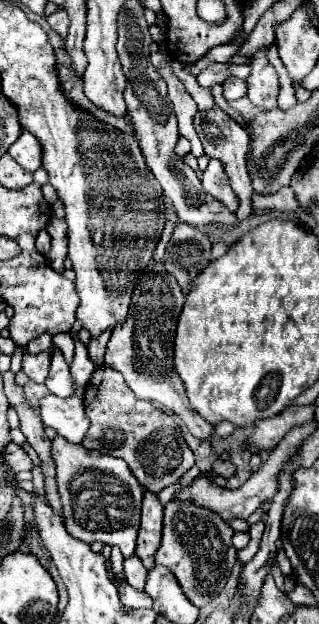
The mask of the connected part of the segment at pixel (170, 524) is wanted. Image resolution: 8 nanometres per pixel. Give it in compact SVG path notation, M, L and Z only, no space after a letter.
M172 498L164 506L164 530L162 544L156 552L156 564L162 564L172 570L180 582L188 600L202 608L216 594L222 592L232 566L236 564L236 548L232 544L234 530L226 520L206 506L198 506L188 500Z

